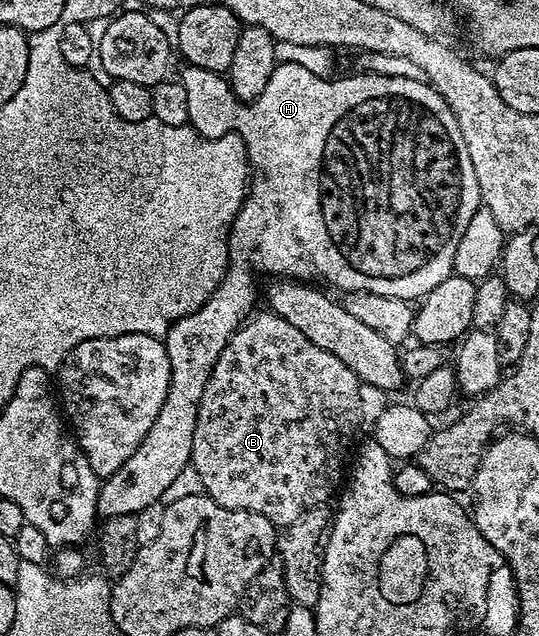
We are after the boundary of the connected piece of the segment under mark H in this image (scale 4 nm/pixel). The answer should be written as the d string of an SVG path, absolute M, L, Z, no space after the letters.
M282 61L276 62L273 73L269 77L268 83L265 85L265 90L261 92L261 97L254 99L252 103L246 105L239 102L239 99L231 91L231 85L220 72L206 71L200 67L190 65L184 66L181 81L185 85L185 94L189 100L189 117L187 118L191 130L196 131L203 139L220 139L223 135L237 134L243 139L243 149L247 157L250 170L255 170L255 180L253 178L249 183L249 190L244 194L243 203L239 207L239 212L235 215L234 221L231 223L231 230L227 237L226 248L226 266L223 273L223 280L217 285L217 289L209 297L209 301L205 301L205 305L201 305L199 311L189 313L185 317L181 317L178 321L168 329L165 336L167 352L169 353L169 369L171 376L169 377L169 393L165 393L165 405L161 405L161 413L157 413L157 421L153 421L153 429L149 429L149 433L145 433L145 441L141 441L141 445L137 445L137 449L133 453L133 457L129 457L129 461L125 461L125 465L121 465L121 469L117 469L117 473L106 476L102 480L99 489L99 500L97 501L97 512L104 520L113 518L114 515L133 515L141 509L145 509L145 505L153 505L162 500L165 489L169 489L169 484L176 479L177 473L181 473L181 469L189 466L191 461L191 450L193 449L193 429L197 423L197 409L201 405L201 393L205 393L205 385L209 381L209 377L213 373L213 365L217 361L217 357L221 357L221 353L225 349L225 345L233 337L233 333L240 325L256 310L255 307L255 271L272 271L272 276L275 277L303 277L303 274L308 271L309 274L319 274L325 282L331 287L336 287L342 293L350 293L353 291L364 291L366 295L369 293L381 293L381 297L401 297L408 301L422 300L423 296L428 295L437 285L441 285L441 281L445 281L453 274L455 266L455 254L457 253L457 245L461 241L461 237L465 233L465 229L469 229L469 221L473 221L473 213L477 213L481 209L481 200L479 198L479 186L477 185L477 173L473 173L473 161L469 161L469 149L465 149L465 137L461 137L461 129L457 125L457 117L451 112L451 107L441 97L441 93L437 93L430 83L422 78L411 79L407 75L377 75L374 73L366 73L367 75L347 75L344 79L331 79L332 77L324 77L309 73L309 69L305 69L305 65L297 65L296 63L285 63Z

